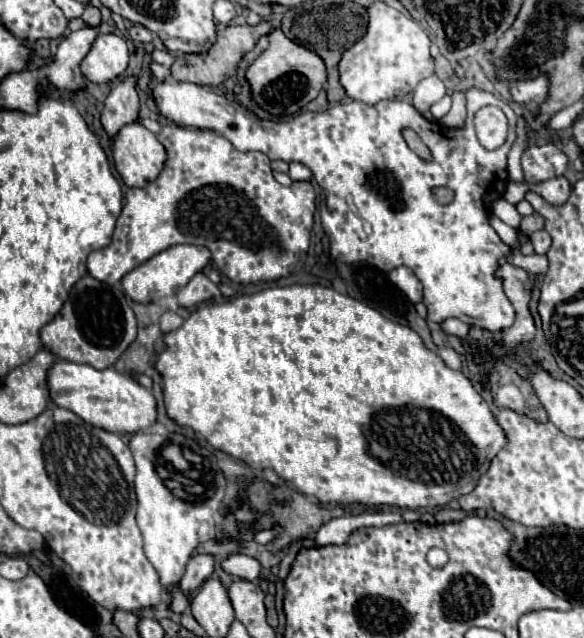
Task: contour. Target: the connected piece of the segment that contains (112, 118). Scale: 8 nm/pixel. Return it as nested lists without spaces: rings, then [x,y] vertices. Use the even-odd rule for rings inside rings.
[[[124,77],[118,85],[112,87],[110,95],[104,101],[102,125],[110,137],[118,133],[124,125],[138,119],[140,101],[134,87],[136,87],[136,77]]]

